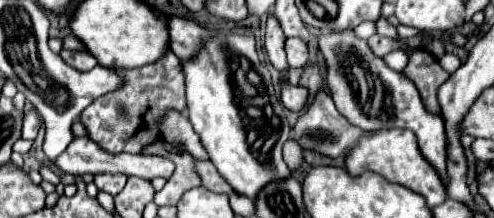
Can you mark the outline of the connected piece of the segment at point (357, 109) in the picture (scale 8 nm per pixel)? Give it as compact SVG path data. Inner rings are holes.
M352 29L330 31L320 37L320 51L328 67L328 87L336 109L358 129L376 131L382 127L400 127L416 135L422 157L440 173L446 185L446 131L440 115L424 109L414 83L402 73L392 71L380 57L374 57L364 39L358 39Z

